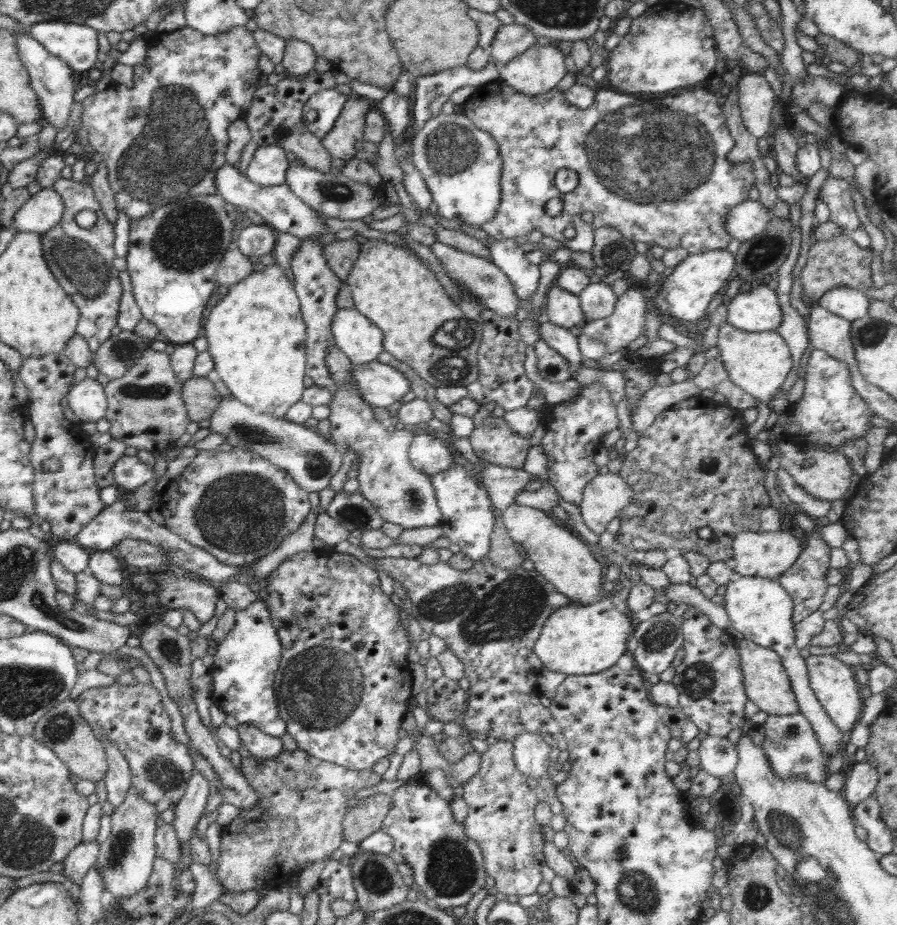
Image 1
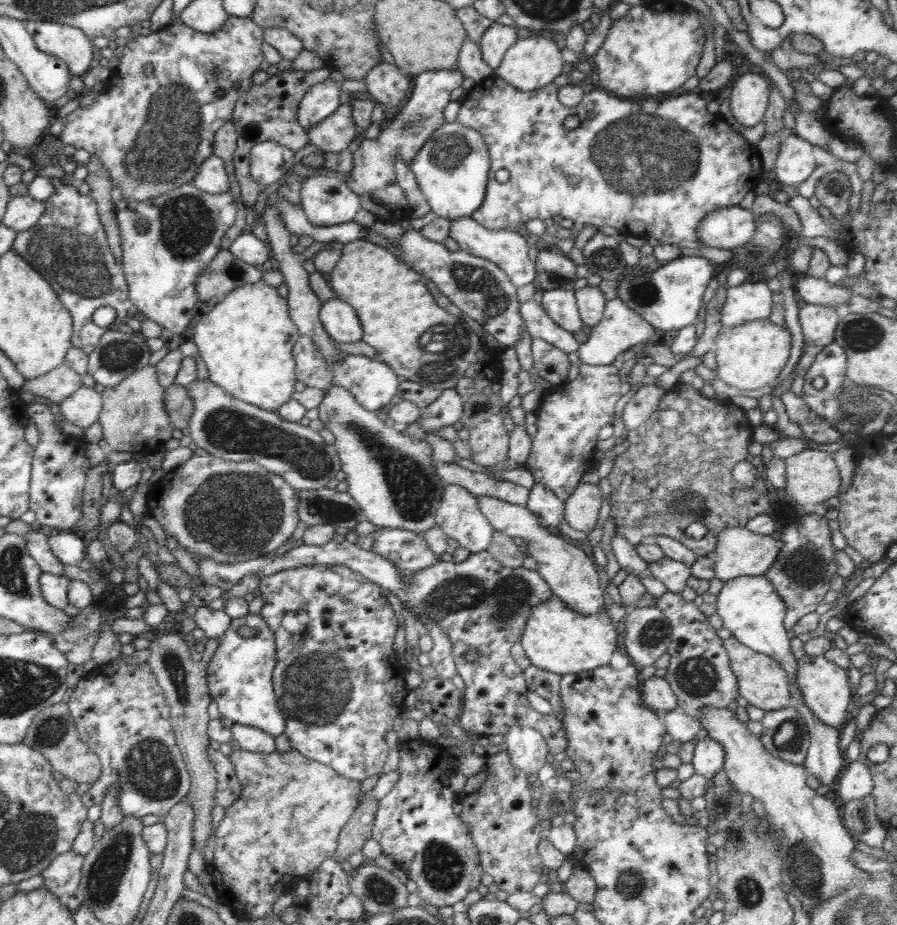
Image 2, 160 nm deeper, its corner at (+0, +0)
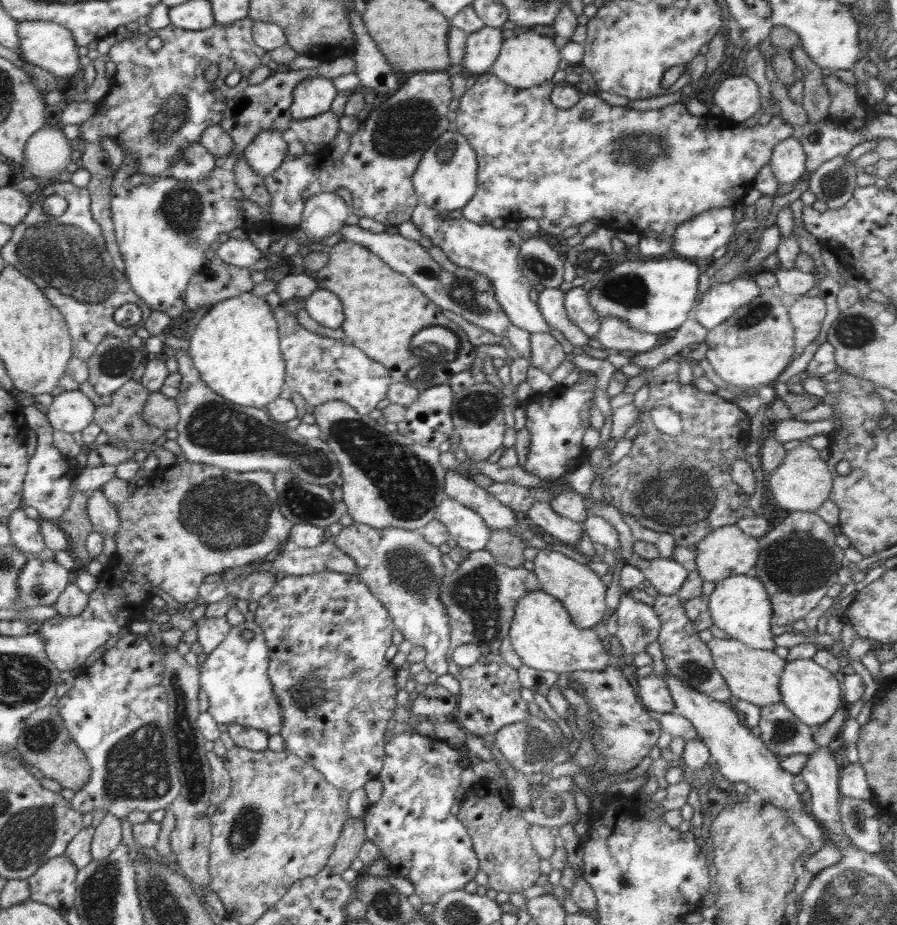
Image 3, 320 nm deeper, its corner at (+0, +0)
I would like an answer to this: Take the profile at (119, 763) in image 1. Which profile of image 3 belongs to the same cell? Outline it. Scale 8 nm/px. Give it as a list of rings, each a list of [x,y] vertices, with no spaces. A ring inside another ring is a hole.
[[[104,813],[100,824],[95,828],[91,844],[93,860],[103,860],[122,842],[122,827],[120,818]]]

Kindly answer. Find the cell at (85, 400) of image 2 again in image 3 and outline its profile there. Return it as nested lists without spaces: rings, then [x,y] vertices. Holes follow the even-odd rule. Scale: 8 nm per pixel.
[[[79,390],[64,391],[53,398],[48,407],[47,419],[54,431],[74,434],[94,422],[94,403]]]

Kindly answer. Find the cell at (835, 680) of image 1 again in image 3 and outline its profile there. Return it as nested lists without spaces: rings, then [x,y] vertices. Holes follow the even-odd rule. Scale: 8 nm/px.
[[[811,659],[788,661],[780,676],[782,702],[796,719],[810,728],[818,728],[832,718],[843,701],[841,678]]]

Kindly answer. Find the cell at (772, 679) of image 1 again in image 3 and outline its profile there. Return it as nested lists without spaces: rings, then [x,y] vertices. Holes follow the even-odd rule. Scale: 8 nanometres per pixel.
[[[713,637],[707,645],[714,657],[714,667],[726,681],[731,695],[761,708],[782,702],[780,676],[787,664],[784,658],[780,658],[774,651],[748,648],[743,642],[730,637],[726,639]]]

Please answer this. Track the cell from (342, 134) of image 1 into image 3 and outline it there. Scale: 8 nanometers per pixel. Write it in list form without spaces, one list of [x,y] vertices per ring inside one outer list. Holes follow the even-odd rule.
[[[326,111],[310,118],[292,119],[289,128],[294,130],[297,140],[304,145],[308,142],[325,145],[334,140],[338,134],[338,120],[338,115]]]

